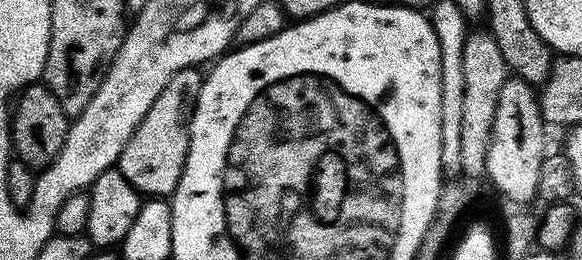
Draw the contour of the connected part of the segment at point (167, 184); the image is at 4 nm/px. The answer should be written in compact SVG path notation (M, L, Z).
M193 66L176 72L172 80L164 84L164 92L152 100L152 108L148 108L144 120L140 120L128 144L124 144L116 168L139 194L165 199L173 195L180 184L190 147L190 113L198 106L203 81L203 71Z

